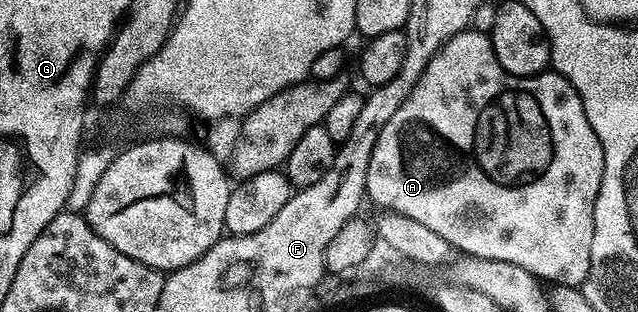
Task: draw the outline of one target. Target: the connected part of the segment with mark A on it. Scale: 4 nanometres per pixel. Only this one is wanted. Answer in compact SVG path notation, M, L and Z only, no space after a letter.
M468 30L458 32L449 42L440 46L438 52L431 57L429 66L417 78L409 98L401 102L401 110L385 122L385 130L377 138L377 146L373 146L373 158L369 158L369 174L367 175L367 196L383 210L400 212L415 221L429 226L451 244L452 249L460 253L489 258L497 262L513 262L513 266L521 266L521 270L529 270L529 274L540 281L551 280L552 285L568 284L580 287L587 280L591 247L593 246L593 230L595 229L595 203L601 190L603 177L603 147L593 134L593 126L589 126L589 118L585 118L585 106L581 102L579 92L571 81L560 76L554 70L538 72L536 76L514 76L509 74L497 62L497 54L491 45L491 37L485 32Z

